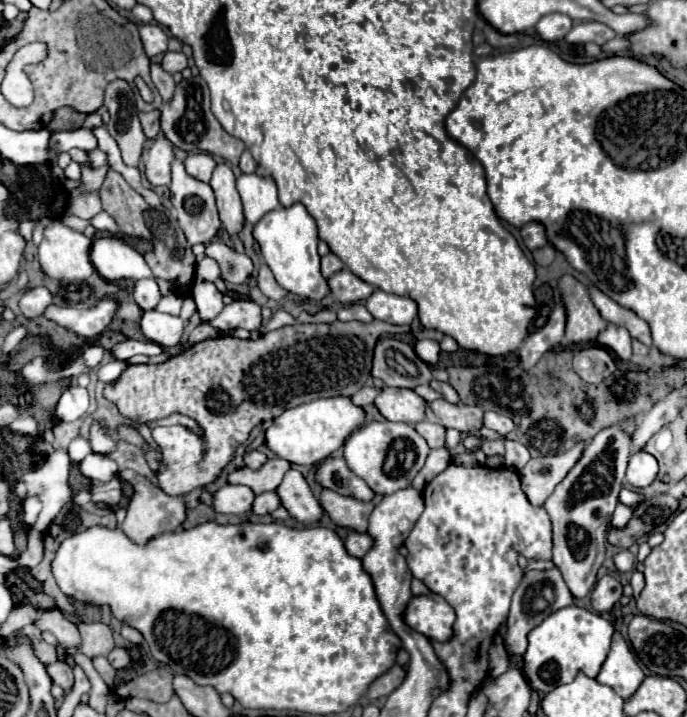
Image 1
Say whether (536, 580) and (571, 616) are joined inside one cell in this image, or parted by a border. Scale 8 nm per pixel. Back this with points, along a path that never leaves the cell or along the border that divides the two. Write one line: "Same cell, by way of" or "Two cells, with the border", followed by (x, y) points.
Two cells, with the border (522, 656), (527, 650), (527, 635), (531, 632), (531, 629), (540, 625), (551, 613), (555, 613), (555, 611), (576, 602)

